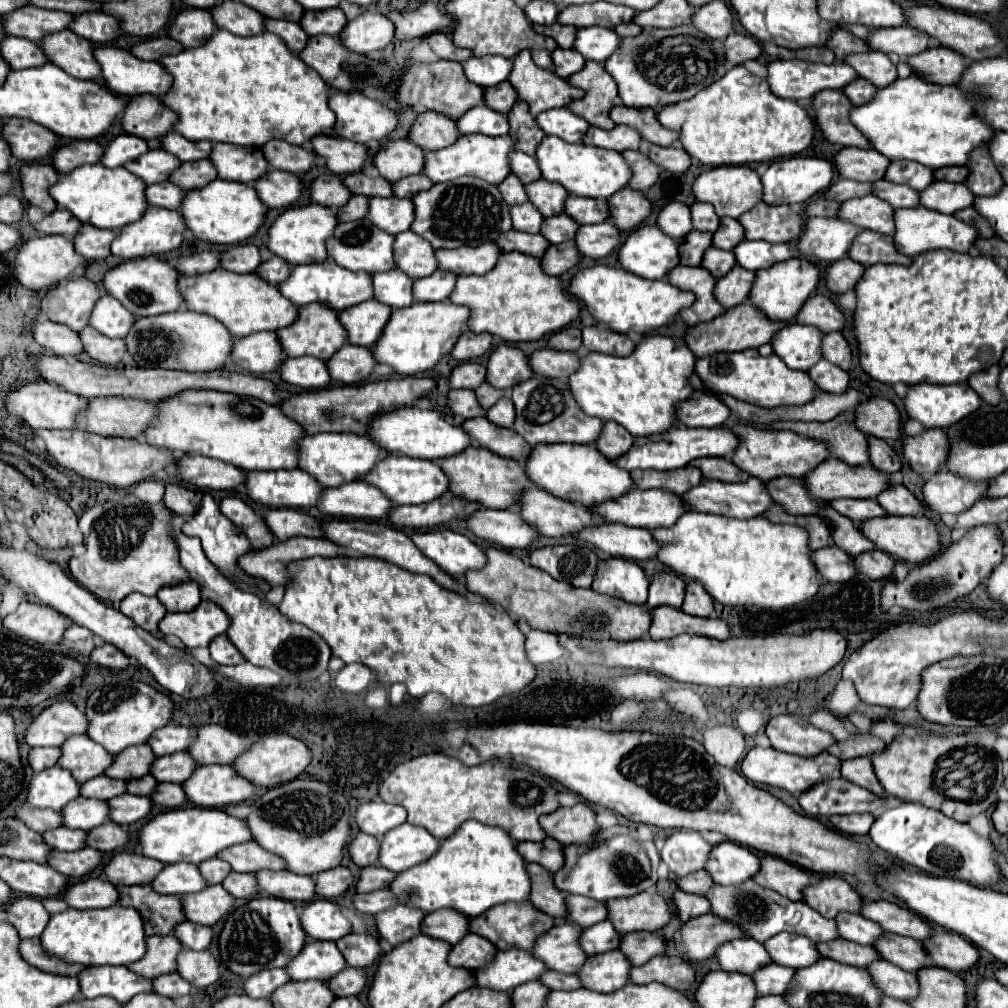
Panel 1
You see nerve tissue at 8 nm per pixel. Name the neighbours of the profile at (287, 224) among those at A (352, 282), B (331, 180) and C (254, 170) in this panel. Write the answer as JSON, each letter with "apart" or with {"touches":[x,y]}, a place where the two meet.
{"A":{"touches":[309,263]},"B":{"touches":[324,206]},"C":"apart"}

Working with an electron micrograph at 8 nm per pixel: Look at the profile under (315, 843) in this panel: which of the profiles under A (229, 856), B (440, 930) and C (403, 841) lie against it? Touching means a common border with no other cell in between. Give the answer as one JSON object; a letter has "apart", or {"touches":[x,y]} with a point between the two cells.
{"A":{"touches":[269,852]},"B":"apart","C":"apart"}

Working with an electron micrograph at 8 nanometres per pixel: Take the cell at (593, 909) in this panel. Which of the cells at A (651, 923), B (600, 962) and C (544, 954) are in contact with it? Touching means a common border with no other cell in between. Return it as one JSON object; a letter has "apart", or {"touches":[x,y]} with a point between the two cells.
{"A":{"touches":[606,911]},"B":"apart","C":{"touches":[572,923]}}

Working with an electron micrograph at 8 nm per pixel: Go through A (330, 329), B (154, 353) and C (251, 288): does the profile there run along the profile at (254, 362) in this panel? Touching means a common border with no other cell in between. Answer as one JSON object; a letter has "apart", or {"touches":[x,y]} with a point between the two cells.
{"A":{"touches":[280,343]},"B":{"touches":[230,350]},"C":{"touches":[254,332]}}

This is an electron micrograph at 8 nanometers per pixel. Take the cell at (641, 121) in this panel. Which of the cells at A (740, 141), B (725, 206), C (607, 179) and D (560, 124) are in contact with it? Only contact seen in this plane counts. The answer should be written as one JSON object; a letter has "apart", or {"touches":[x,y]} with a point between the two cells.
{"A":{"touches":[666,127]},"B":"apart","C":"apart","D":"apart"}

